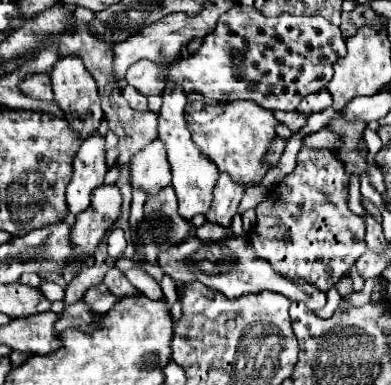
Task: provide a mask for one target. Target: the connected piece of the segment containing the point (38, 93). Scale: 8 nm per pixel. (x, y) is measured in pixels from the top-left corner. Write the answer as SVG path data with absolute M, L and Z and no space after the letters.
M27 73L21 83L19 83L21 93L33 99L43 99L43 101L53 101L53 89L51 89L51 79L47 73Z

